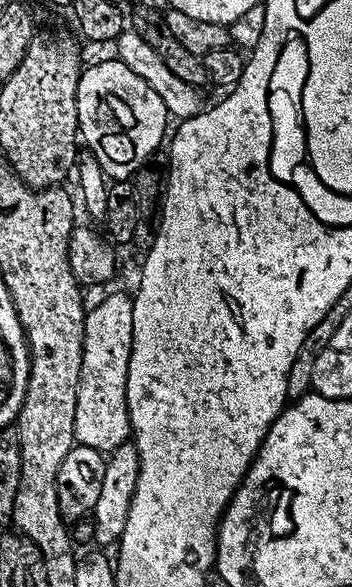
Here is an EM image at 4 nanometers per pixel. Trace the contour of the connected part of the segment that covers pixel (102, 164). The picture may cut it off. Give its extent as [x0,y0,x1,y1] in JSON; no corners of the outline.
[77,58,169,181]

